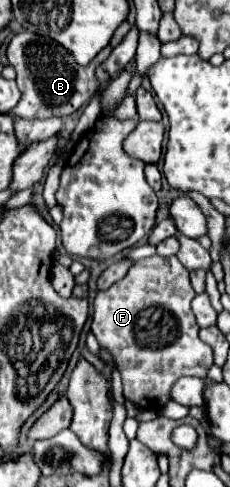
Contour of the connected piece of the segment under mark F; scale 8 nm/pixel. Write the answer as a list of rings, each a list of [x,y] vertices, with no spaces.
[[[153,255],[149,259],[133,263],[121,281],[111,285],[107,291],[99,291],[93,301],[91,331],[95,333],[99,345],[109,349],[115,357],[123,377],[125,397],[137,403],[141,409],[159,411],[171,399],[171,387],[179,377],[205,377],[209,367],[213,365],[213,351],[199,339],[199,325],[191,311],[193,297],[195,291],[189,283],[189,271],[179,263],[179,259]]]

